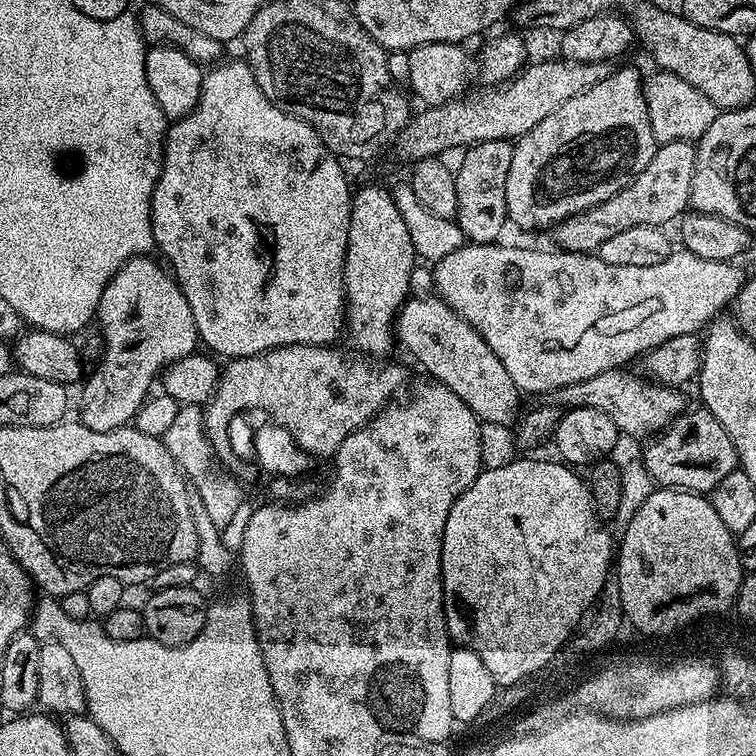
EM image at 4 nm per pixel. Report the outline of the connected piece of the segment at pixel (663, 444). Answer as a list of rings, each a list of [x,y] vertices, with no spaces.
[[[696,406],[693,412],[688,410],[677,416],[663,432],[653,435],[645,444],[648,445],[640,460],[655,483],[681,492],[711,494],[740,463],[734,442],[730,442],[730,434],[726,434],[722,422],[718,422],[718,418],[703,406]]]

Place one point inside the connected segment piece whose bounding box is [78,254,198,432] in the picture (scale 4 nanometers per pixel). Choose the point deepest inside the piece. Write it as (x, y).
(147, 324)

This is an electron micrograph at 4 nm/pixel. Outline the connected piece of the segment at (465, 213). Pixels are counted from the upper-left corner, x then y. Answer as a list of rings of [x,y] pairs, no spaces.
[[[483,140],[471,145],[463,153],[460,165],[455,165],[456,193],[458,194],[458,210],[455,214],[456,225],[462,230],[465,241],[473,244],[495,244],[501,239],[504,224],[509,223],[506,210],[506,174],[510,174],[510,158],[513,145],[507,140]]]

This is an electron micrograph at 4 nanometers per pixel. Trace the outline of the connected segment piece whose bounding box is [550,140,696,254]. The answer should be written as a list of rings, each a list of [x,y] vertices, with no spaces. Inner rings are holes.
[[[683,140],[670,142],[657,147],[654,158],[650,158],[650,166],[642,170],[642,174],[630,181],[614,198],[602,202],[598,206],[590,206],[561,224],[551,229],[550,235],[556,239],[555,247],[565,252],[595,253],[602,242],[622,230],[630,230],[630,226],[668,226],[668,223],[679,221],[689,207],[692,195],[690,186],[694,178],[695,143]]]

